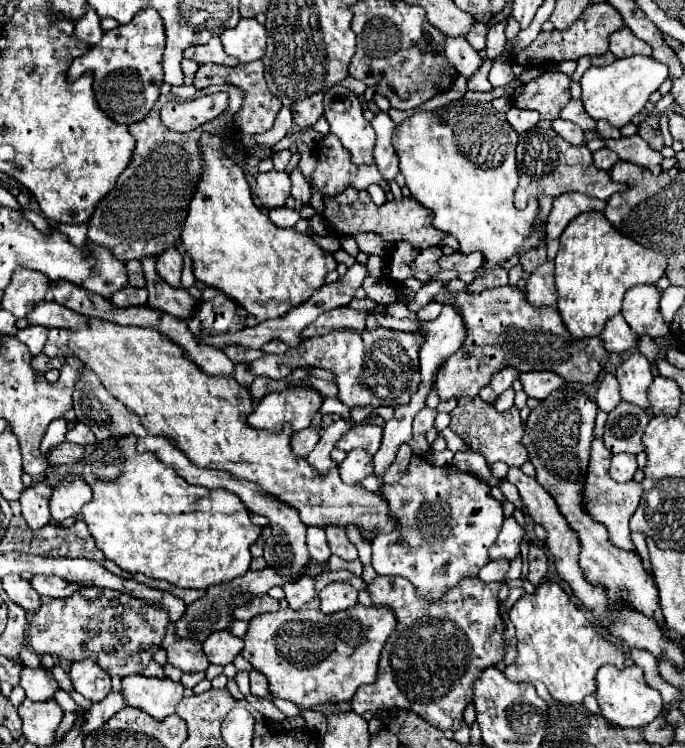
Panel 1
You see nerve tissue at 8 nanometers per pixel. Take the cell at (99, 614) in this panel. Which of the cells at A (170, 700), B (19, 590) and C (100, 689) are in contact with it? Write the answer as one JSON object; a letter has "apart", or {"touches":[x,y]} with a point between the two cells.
{"A":{"touches":[132,673]},"B":{"touches":[38,608]},"C":{"touches":[96,663]}}

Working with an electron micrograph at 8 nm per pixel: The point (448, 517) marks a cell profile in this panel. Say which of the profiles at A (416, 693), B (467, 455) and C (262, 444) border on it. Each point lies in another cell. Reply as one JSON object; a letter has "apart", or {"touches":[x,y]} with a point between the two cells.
{"A":{"touches":[415,587]},"B":{"touches":[472,474]},"C":{"touches":[390,515]}}

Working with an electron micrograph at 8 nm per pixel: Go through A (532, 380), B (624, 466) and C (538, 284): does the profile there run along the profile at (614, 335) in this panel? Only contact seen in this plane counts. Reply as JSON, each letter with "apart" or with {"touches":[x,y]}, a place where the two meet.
{"A":"apart","B":"apart","C":"apart"}

